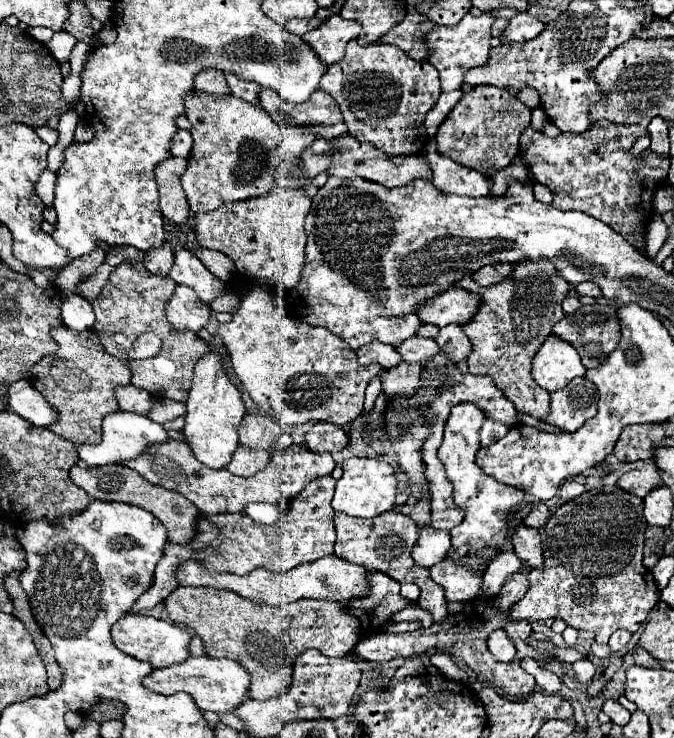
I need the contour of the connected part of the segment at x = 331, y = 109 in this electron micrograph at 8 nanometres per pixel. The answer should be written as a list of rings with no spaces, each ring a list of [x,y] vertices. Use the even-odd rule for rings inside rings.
[[[322,89],[312,93],[310,101],[294,105],[284,101],[276,91],[260,91],[260,107],[280,125],[306,125],[312,127],[318,137],[340,137],[346,133],[346,123],[336,101]]]

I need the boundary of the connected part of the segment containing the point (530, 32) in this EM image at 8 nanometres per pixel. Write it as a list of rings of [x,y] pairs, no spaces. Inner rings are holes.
[[[518,13],[508,21],[508,27],[504,29],[502,37],[508,41],[530,41],[538,37],[544,31],[544,23],[532,17],[530,13]]]

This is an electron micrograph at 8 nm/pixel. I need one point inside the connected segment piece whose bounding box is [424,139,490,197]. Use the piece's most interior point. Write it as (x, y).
(453, 179)

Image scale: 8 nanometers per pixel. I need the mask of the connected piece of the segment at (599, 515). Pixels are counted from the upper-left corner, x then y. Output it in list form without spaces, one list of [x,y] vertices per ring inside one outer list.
[[[620,487],[588,489],[570,503],[558,507],[542,529],[544,571],[528,573],[528,593],[508,611],[508,621],[564,619],[574,629],[596,633],[592,653],[608,659],[608,639],[616,629],[636,633],[658,603],[658,585],[642,565],[644,515],[642,499]]]

